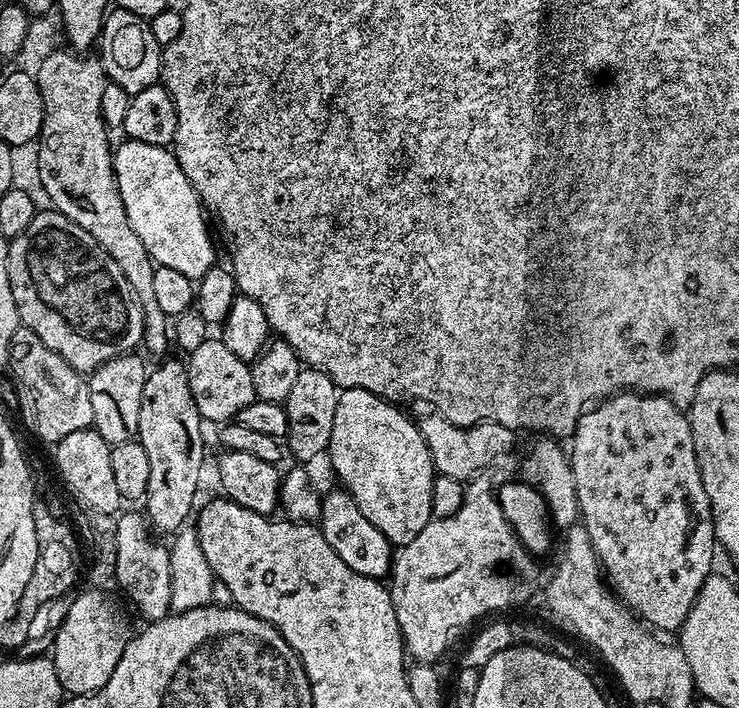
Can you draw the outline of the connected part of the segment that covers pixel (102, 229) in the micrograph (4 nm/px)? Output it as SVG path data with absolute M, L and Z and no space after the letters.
M55 50L46 58L46 62L39 67L36 75L36 85L42 94L42 130L38 141L38 163L39 177L42 178L42 185L50 196L52 208L60 212L70 222L82 226L114 262L118 262L118 270L126 274L126 282L130 282L132 292L140 304L144 315L144 338L143 347L149 348L154 355L163 357L170 348L170 318L162 314L158 302L154 299L154 270L157 265L153 264L146 246L134 234L134 226L130 226L130 218L126 218L126 206L122 206L122 194L118 194L116 175L112 169L113 145L108 145L108 128L104 125L104 84L106 77L104 67L100 65L99 59L92 54L81 54L75 50Z

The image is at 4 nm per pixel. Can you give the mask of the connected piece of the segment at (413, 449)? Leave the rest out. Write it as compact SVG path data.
M346 388L340 392L338 406L334 410L336 425L330 430L330 442L326 456L332 459L332 468L336 471L339 483L358 502L358 510L370 518L382 534L394 546L409 544L420 531L433 519L430 506L430 494L434 469L430 450L424 445L417 421L411 420L404 412L399 412L397 405L391 400L375 396L370 390L361 388Z

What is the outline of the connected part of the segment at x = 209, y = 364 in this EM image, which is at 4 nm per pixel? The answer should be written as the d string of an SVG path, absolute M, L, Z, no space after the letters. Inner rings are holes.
M209 338L202 342L202 346L198 346L198 350L187 357L186 367L190 378L190 394L194 394L194 406L198 406L201 421L208 423L209 420L215 426L235 421L239 412L257 400L249 361L238 358L224 345L223 339Z

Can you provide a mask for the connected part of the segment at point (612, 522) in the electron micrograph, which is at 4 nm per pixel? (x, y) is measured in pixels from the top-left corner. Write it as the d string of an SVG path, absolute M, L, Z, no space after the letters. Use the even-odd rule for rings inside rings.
M634 391L618 392L606 400L599 401L587 412L580 415L580 420L572 431L570 443L572 443L570 463L574 474L574 490L576 491L576 501L580 507L578 516L582 521L583 528L590 534L590 540L596 551L596 557L600 559L600 566L607 583L612 591L632 609L633 613L640 617L643 623L661 633L679 633L691 612L691 608L695 606L698 590L702 590L706 578L714 572L712 551L717 551L718 548L710 498L706 498L706 486L702 486L702 474L698 470L698 458L694 450L694 434L687 415L682 411L681 405L675 404L666 396Z

